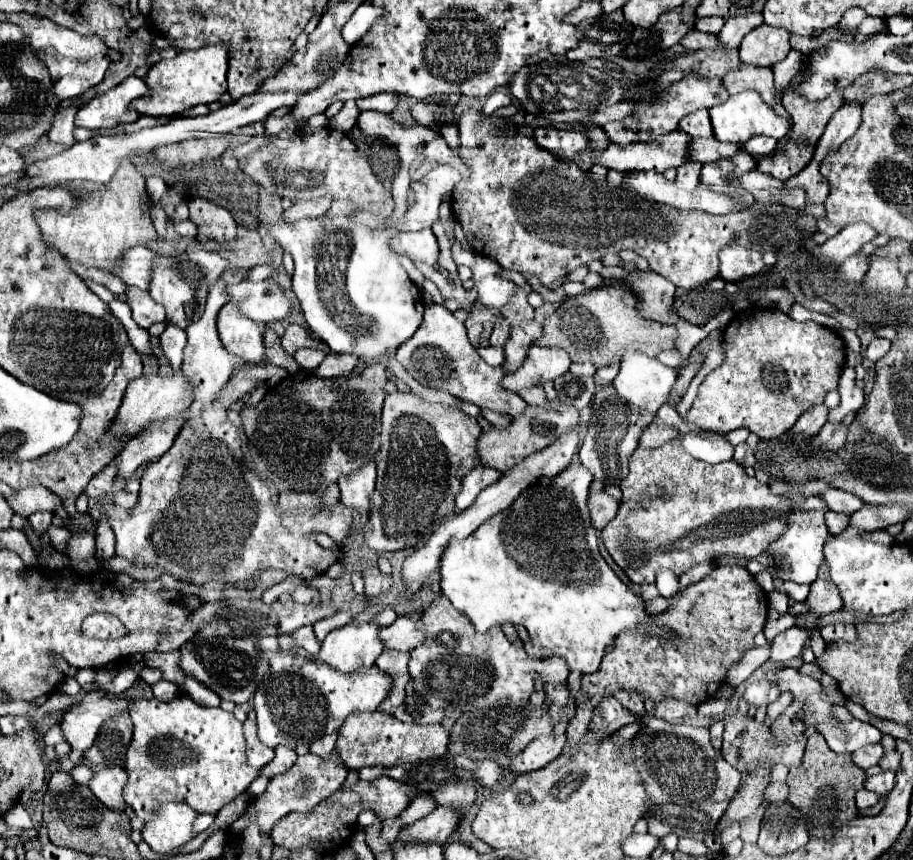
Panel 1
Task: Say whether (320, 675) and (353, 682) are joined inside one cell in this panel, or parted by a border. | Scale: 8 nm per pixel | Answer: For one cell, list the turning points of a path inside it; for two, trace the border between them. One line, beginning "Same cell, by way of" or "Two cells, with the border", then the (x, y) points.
Same cell, by way of (337, 682)

